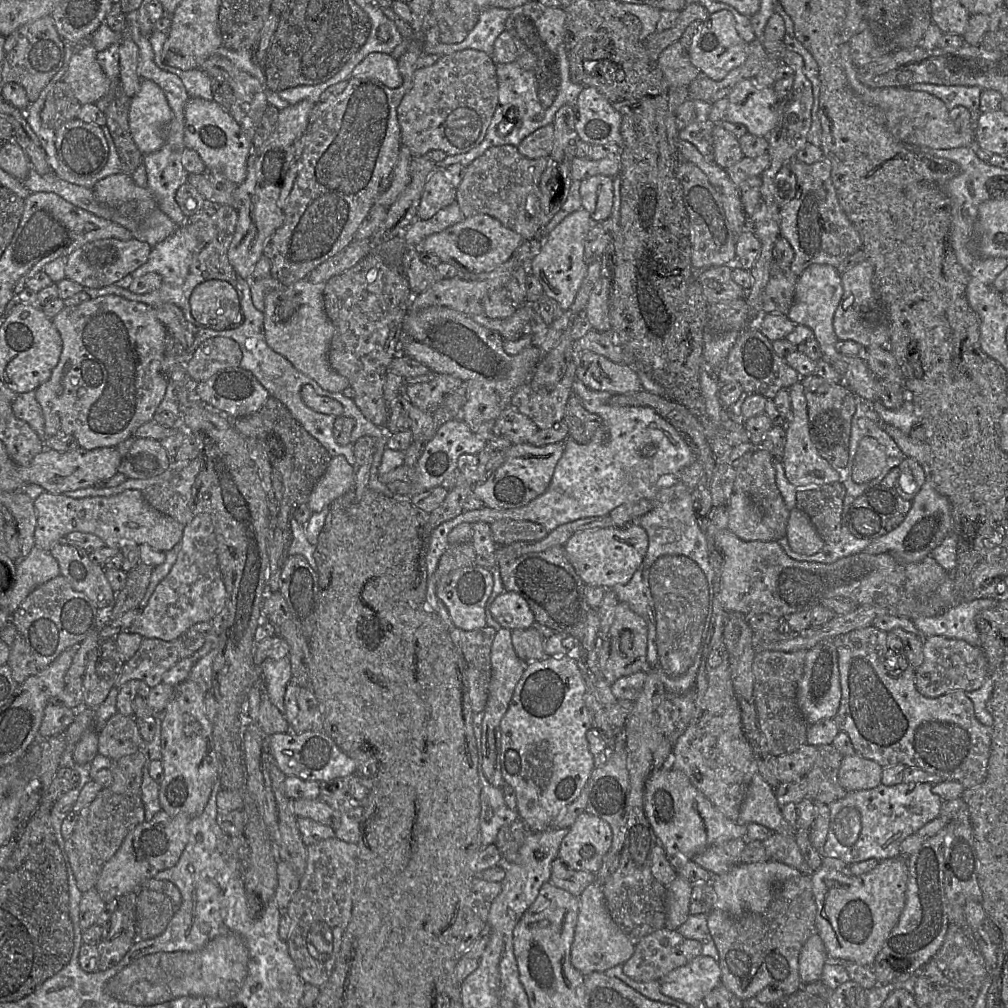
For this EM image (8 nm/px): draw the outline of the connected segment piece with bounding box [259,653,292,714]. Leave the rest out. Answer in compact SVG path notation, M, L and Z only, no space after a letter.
M289 653L278 660L266 659L259 668L261 683L271 702L284 714L285 691L292 679Z

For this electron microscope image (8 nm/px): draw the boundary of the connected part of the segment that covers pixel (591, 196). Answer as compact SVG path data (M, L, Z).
M595 175L581 181L580 197L584 208L595 221L611 216L613 207L613 178Z

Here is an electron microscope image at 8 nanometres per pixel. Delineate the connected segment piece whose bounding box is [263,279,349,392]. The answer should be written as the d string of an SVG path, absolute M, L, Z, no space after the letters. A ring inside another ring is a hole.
M301 279L291 285L268 291L264 298L265 341L275 352L288 359L294 367L315 380L323 389L342 392L349 380L331 368L328 350L334 334L334 326L324 308L326 283L311 283Z

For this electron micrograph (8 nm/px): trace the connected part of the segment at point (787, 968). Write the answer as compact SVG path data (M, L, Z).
M801 874L778 885L769 907L762 913L731 916L713 909L708 914L708 929L719 953L721 984L741 1000L754 998L767 985L782 989L790 996L802 987L799 974L799 955L808 938L816 932L817 907L811 876Z

